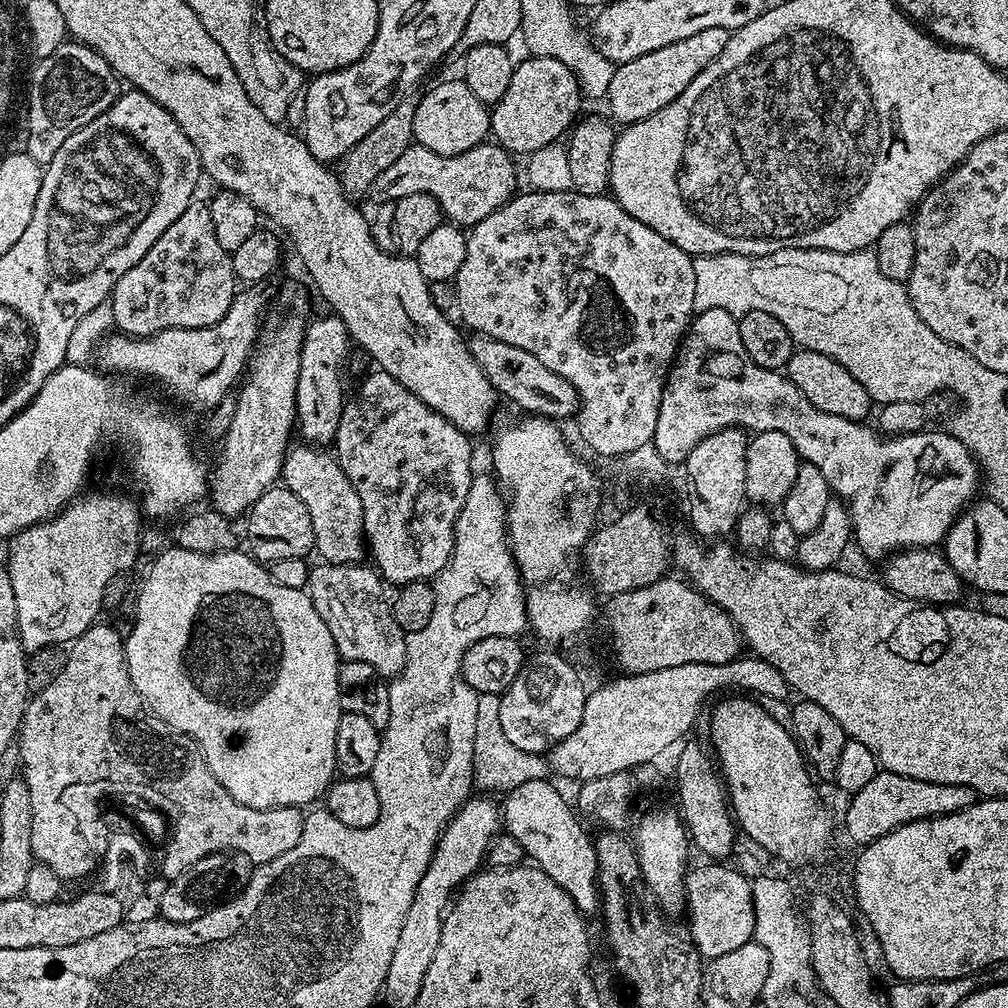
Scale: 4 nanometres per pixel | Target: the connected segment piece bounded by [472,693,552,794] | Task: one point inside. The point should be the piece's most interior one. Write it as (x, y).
(498, 764)

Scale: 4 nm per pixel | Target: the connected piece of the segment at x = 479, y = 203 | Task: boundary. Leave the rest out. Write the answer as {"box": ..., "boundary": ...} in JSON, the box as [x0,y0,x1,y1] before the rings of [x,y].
{"box":[370,142,517,226],"boundary":[[[495,142],[479,144],[466,150],[466,154],[457,156],[434,154],[434,150],[426,150],[421,144],[413,143],[404,154],[399,155],[386,170],[382,171],[378,178],[375,178],[370,196],[376,199],[376,202],[383,202],[406,198],[406,194],[430,194],[440,204],[449,221],[460,226],[471,226],[482,222],[482,218],[494,214],[494,210],[498,210],[507,200],[512,199],[517,191],[515,162],[517,163],[513,153],[506,151],[501,144]]]}

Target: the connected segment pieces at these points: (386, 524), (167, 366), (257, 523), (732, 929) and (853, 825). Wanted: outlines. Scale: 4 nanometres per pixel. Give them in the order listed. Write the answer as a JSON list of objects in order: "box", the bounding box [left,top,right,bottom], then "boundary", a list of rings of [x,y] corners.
[{"box":[334,370,474,585],"boundary":[[[372,370],[361,382],[360,389],[353,396],[351,393],[345,403],[334,441],[334,455],[346,478],[350,478],[350,486],[358,490],[366,544],[370,556],[376,559],[376,571],[389,585],[431,581],[452,557],[454,526],[462,502],[466,502],[466,494],[470,494],[474,475],[472,444],[468,440],[471,440],[469,433],[458,430],[458,426],[426,406],[422,398],[410,394],[402,382],[379,370]]]},{"box":[95,286,266,409],"boundary":[[[252,286],[237,291],[222,322],[214,322],[214,326],[209,328],[171,328],[153,336],[109,335],[99,345],[95,363],[108,374],[119,374],[124,378],[145,376],[148,380],[157,380],[178,403],[188,408],[214,409],[222,401],[222,396],[233,391],[245,375],[260,334],[266,300],[264,304],[263,294],[256,291],[260,290]]]},{"box":[247,486,315,566],"boundary":[[[273,486],[266,489],[262,498],[258,498],[258,502],[254,502],[254,506],[248,509],[247,520],[247,547],[251,555],[265,566],[270,566],[282,558],[307,557],[315,549],[314,522],[310,522],[310,514],[306,511],[302,498],[298,498],[298,494],[286,487]]]},{"box":[684,862,756,961],"boundary":[[[704,862],[701,868],[693,867],[684,881],[687,935],[705,961],[722,958],[722,954],[746,946],[746,942],[753,940],[756,934],[752,880],[728,866],[724,862]]]},{"box":[844,770,978,846],"boundary":[[[880,770],[874,778],[870,778],[870,782],[866,782],[866,786],[862,786],[862,790],[851,793],[849,800],[852,801],[844,812],[844,828],[856,846],[873,844],[878,838],[890,834],[890,830],[898,830],[898,826],[961,812],[975,804],[977,799],[978,794],[973,788],[922,782],[918,778]]]}]

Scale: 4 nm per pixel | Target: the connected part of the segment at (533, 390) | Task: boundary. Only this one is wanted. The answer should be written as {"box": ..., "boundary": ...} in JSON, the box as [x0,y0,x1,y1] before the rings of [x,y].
{"box":[467,334,582,422],"boundary":[[[479,334],[469,335],[467,342],[474,362],[482,366],[482,372],[486,374],[486,378],[494,386],[496,393],[503,399],[505,396],[510,403],[517,404],[521,408],[519,410],[521,413],[564,422],[567,416],[575,414],[576,407],[581,407],[582,401],[574,390],[574,386],[566,382],[566,378],[554,374],[550,366],[542,366],[542,362],[538,362],[534,354],[518,346],[510,346],[510,342],[498,342],[494,338]]]}

